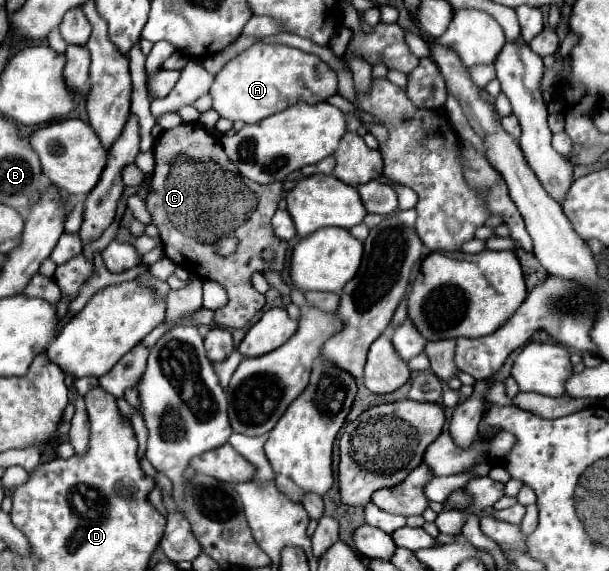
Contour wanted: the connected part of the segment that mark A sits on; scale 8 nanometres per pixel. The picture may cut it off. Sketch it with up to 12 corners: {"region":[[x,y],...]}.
{"region":[[254,43],[210,87],[218,115],[256,123],[326,101],[336,73],[294,47]]}

